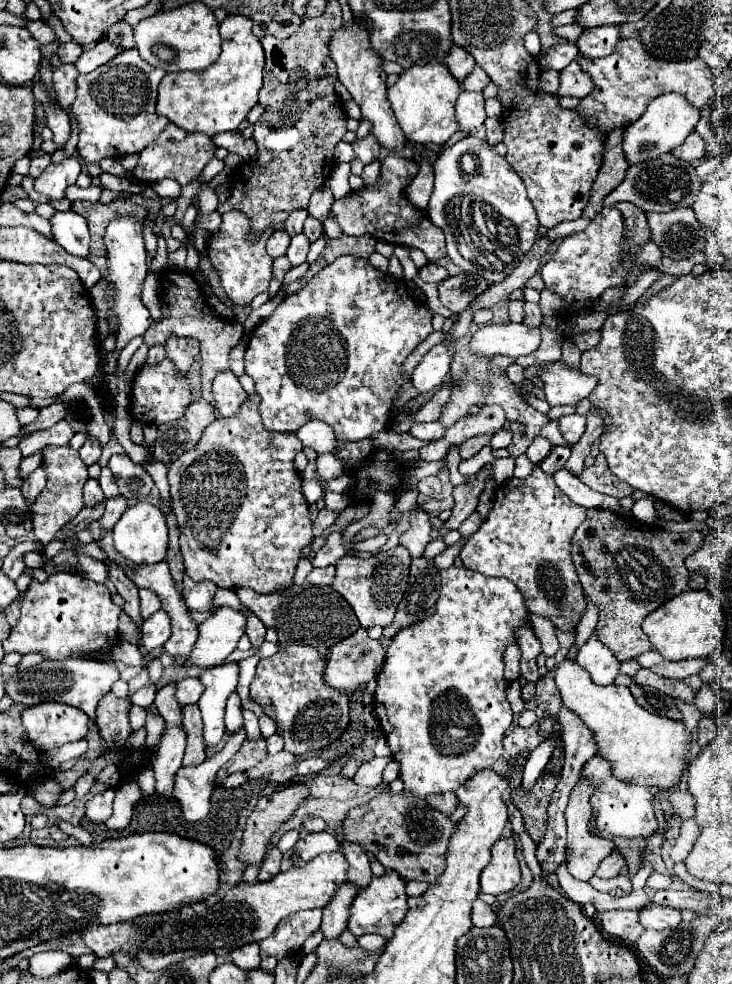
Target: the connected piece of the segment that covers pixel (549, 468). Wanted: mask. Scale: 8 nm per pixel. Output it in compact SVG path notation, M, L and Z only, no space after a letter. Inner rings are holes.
M555 446L551 450L551 454L541 462L541 470L547 474L555 474L557 470L561 470L569 458L569 446Z

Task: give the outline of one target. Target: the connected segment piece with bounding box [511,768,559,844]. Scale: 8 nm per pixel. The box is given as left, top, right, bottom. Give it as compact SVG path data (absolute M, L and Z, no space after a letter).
M545 768L531 790L525 792L523 788L511 788L511 800L521 810L525 830L535 844L541 842L547 830L547 804L557 786L557 780L559 774Z

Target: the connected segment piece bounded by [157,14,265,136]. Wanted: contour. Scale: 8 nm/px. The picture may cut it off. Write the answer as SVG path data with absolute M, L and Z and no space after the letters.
M235 14L221 24L222 51L219 60L201 72L165 74L159 84L157 114L165 116L187 132L203 132L215 136L219 132L237 130L257 104L257 92L263 84L265 54L261 42L251 32L253 22Z

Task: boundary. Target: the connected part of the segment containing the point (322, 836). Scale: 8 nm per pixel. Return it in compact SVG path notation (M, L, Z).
M301 832L301 838L297 840L297 844L283 854L283 862L281 862L281 870L289 870L293 866L303 866L309 860L313 860L315 856L323 854L323 852L341 851L341 846L337 844L335 834L329 832Z

